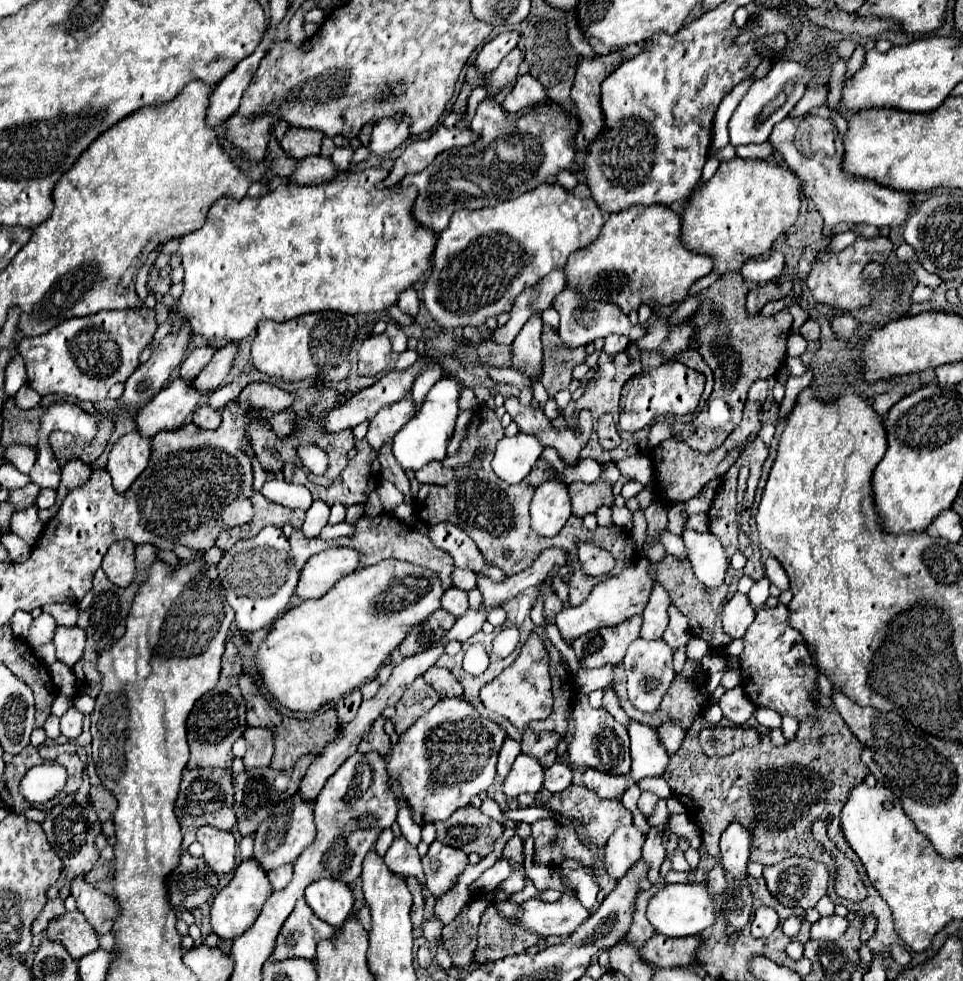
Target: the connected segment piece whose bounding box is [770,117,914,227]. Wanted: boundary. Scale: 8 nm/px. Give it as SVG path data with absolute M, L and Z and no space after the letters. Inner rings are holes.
M786 117L784 121L780 121L780 125L774 127L772 135L770 135L770 143L774 145L776 151L782 153L786 165L798 175L798 179L802 181L802 191L808 199L812 199L814 207L818 209L818 213L824 219L826 227L838 225L838 223L866 223L866 225L874 225L874 227L900 227L906 217L908 211L914 203L914 195L912 193L902 193L902 191L892 191L888 187L880 187L872 181L866 179L852 179L848 177L840 163L842 163L842 151L838 153L838 147L834 149L834 155L820 155L820 157L804 157L796 147L794 147L794 133L798 123L804 117L798 119L790 119Z

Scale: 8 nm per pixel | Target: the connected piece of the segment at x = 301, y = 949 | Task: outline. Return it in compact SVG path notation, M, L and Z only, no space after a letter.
M298 899L294 911L288 915L288 919L280 929L280 935L276 937L276 947L270 959L274 961L290 959L290 957L314 959L316 945L322 939L330 939L332 935L334 935L334 927L318 919L304 899Z

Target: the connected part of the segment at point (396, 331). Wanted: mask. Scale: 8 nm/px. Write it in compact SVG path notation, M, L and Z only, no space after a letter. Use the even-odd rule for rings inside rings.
M389 321L387 323L385 333L391 340L393 351L397 353L402 353L407 349L408 338L394 321Z

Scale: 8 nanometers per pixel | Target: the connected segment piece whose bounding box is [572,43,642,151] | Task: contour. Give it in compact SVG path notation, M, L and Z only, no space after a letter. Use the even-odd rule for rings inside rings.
M640 43L636 45L628 45L624 49L618 49L610 55L604 55L604 57L592 57L592 59L586 59L586 57L580 57L578 59L578 67L576 67L576 77L574 77L574 87L572 87L572 101L576 105L576 117L578 117L578 123L580 123L580 129L576 133L576 147L580 151L586 151L586 147L590 145L592 137L596 137L596 133L600 133L600 129L604 127L604 117L600 113L600 85L602 81L616 69L622 65L622 61L626 61L628 57L634 57L638 55L642 49Z

